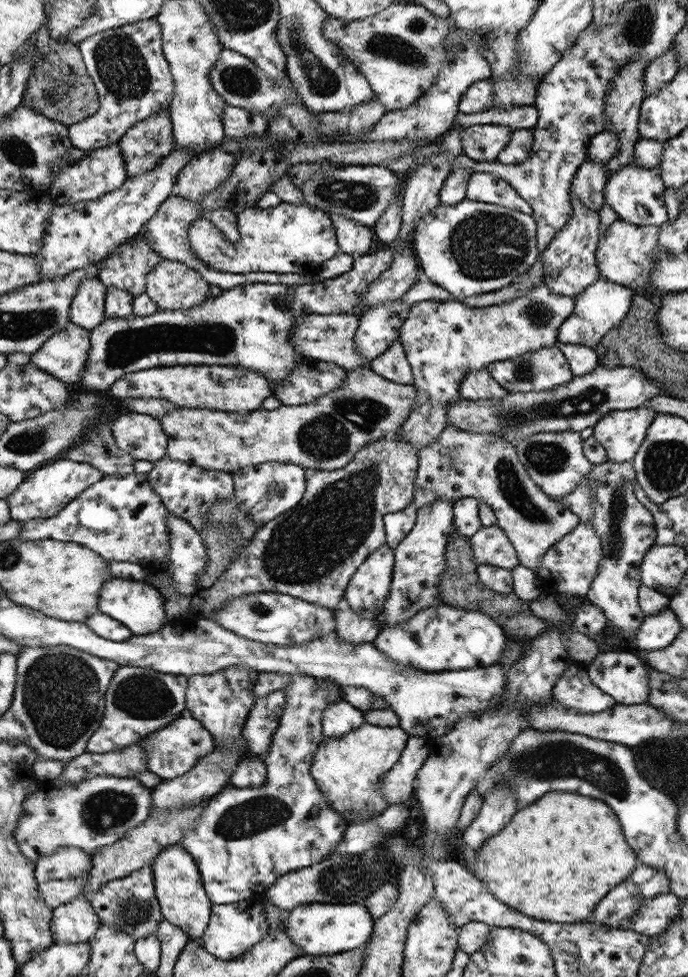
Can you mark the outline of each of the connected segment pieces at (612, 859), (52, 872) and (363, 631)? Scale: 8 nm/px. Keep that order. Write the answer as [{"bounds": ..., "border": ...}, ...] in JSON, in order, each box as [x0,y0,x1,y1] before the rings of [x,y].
[{"bounds":[467,792,637,924],"border":[[[550,792],[532,806],[519,809],[498,834],[485,841],[467,868],[510,908],[536,920],[568,924],[589,920],[596,904],[614,886],[624,882],[637,864],[634,849],[626,842],[618,818],[608,804],[572,792]]]},{"bounds":[34,845,91,883],"border":[[[66,845],[57,850],[56,854],[36,861],[34,870],[39,883],[78,878],[91,870],[91,856],[84,853],[81,848]]]},{"bounds":[335,600,381,644],"border":[[[344,600],[335,608],[335,620],[337,637],[339,640],[344,640],[346,644],[373,642],[381,631],[375,624],[375,620],[362,618],[347,606]]]}]

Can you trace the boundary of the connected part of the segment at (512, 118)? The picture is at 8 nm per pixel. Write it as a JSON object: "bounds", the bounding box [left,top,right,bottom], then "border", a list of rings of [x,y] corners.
{"bounds":[455,105,539,129],"border":[[[533,105],[513,107],[492,107],[476,114],[462,114],[455,118],[456,125],[483,125],[499,124],[512,129],[533,129],[536,126],[539,114]]]}

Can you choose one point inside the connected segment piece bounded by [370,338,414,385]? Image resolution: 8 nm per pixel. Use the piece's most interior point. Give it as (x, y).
(392, 364)

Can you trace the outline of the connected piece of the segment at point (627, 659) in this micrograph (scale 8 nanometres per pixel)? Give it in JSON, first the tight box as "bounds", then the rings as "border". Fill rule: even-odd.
{"bounds":[586,651,653,705],"border":[[[606,651],[598,654],[592,662],[586,666],[589,682],[595,684],[600,691],[615,698],[618,703],[633,705],[647,702],[649,695],[649,679],[647,672],[653,669],[644,660],[629,651]]]}

